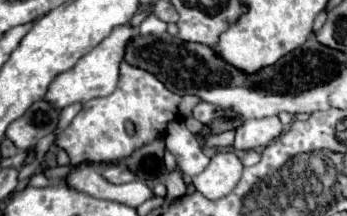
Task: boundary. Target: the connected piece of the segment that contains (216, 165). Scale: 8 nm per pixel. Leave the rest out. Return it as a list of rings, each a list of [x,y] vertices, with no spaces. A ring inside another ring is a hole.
[[[217,152],[209,166],[193,176],[193,186],[209,200],[219,200],[229,194],[239,182],[243,164],[235,152]]]

